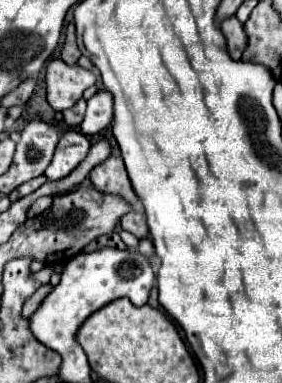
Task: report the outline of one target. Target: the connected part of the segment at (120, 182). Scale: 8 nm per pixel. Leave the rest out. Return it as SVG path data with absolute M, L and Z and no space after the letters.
M108 157L104 163L94 167L90 173L90 181L98 191L120 195L130 205L134 205L138 201L138 197L130 185L122 157Z

